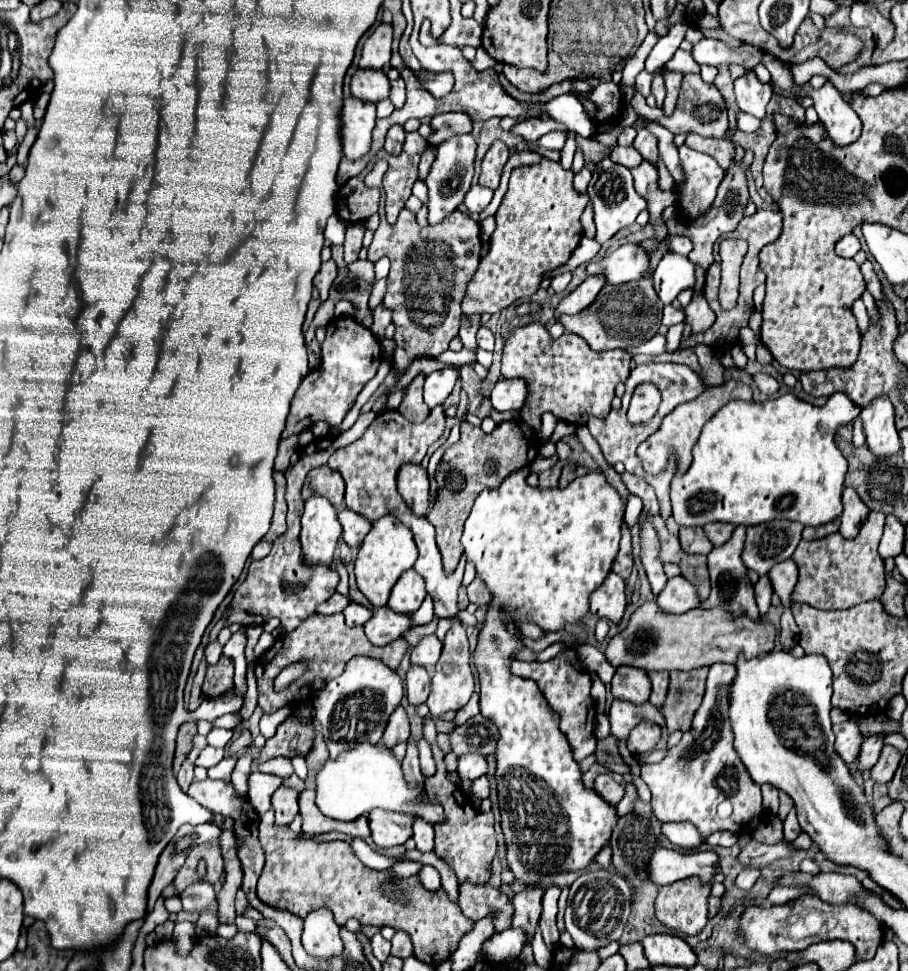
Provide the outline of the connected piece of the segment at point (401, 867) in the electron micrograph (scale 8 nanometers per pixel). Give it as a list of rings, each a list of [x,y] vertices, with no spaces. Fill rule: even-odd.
[[[398,860],[398,862],[394,862],[394,866],[390,866],[390,872],[394,872],[394,876],[408,878],[412,874],[418,874],[420,868],[422,868],[420,862],[414,862],[414,860]]]

